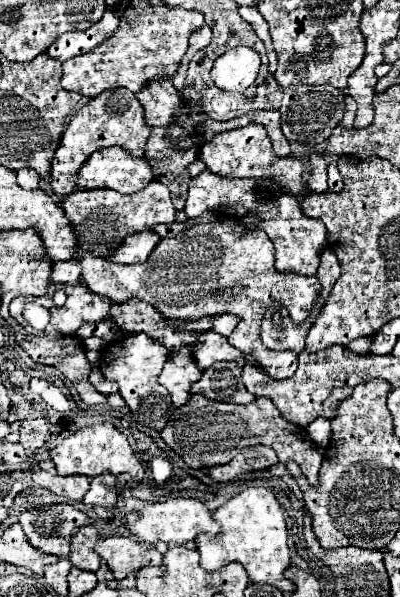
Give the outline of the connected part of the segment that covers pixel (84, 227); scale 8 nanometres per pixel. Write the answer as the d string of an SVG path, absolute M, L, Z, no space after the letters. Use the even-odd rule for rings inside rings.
M159 180L149 182L143 190L135 194L119 194L109 188L99 190L77 190L61 198L59 206L65 210L73 232L77 236L77 256L65 262L53 262L51 282L55 284L79 284L81 282L81 258L93 254L103 260L111 260L113 252L125 242L127 236L151 230L157 224L171 224L175 220L175 208L171 202L169 188Z

